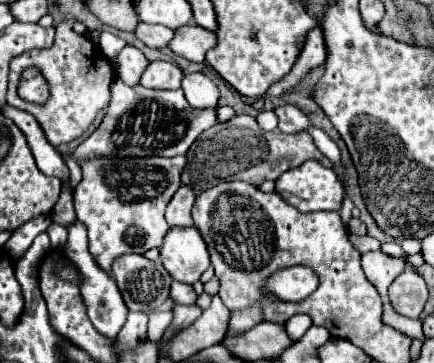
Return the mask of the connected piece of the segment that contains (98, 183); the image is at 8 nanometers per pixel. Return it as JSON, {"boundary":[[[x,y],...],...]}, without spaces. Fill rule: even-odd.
{"boundary":[[[185,156],[175,158],[135,158],[135,160],[87,160],[81,164],[83,180],[73,190],[75,200],[75,214],[77,220],[83,222],[89,230],[89,252],[95,258],[97,266],[107,274],[113,276],[111,266],[115,258],[123,254],[145,254],[151,248],[161,248],[165,234],[169,232],[165,222],[165,208],[171,196],[181,186],[181,172],[185,166]]]}

